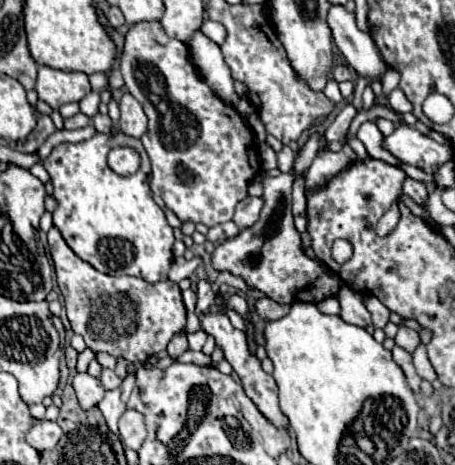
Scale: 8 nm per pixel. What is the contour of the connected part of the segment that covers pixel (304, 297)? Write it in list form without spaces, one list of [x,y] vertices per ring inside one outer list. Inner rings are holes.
[[[280,173],[278,177],[262,177],[264,207],[260,211],[260,219],[252,227],[240,231],[236,237],[216,245],[212,253],[212,267],[216,271],[228,271],[244,279],[250,289],[262,291],[276,303],[320,303],[326,297],[336,297],[344,283],[320,261],[308,257],[302,251],[300,233],[296,231],[292,217],[292,181],[294,179],[290,173]]]

